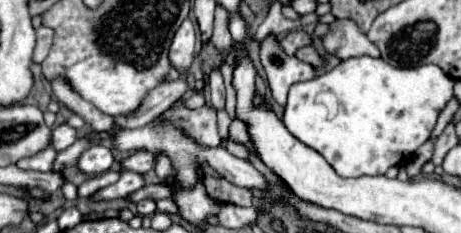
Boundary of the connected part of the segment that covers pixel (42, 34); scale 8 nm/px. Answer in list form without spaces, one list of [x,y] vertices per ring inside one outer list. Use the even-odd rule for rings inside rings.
[[[41,25],[41,27],[37,29],[37,47],[35,47],[33,61],[41,63],[41,61],[47,57],[47,53],[49,53],[51,45],[53,45],[53,29],[49,29],[49,27]]]

